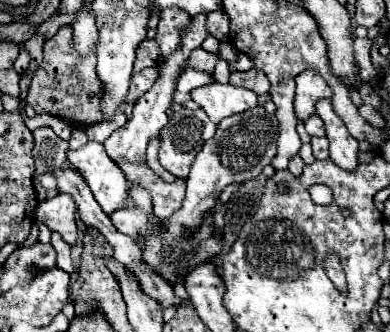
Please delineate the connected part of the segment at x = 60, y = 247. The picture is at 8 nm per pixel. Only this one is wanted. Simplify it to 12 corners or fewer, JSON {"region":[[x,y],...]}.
{"region":[[59,234],[51,240],[57,262],[55,268],[73,270],[71,246],[61,242]]}

